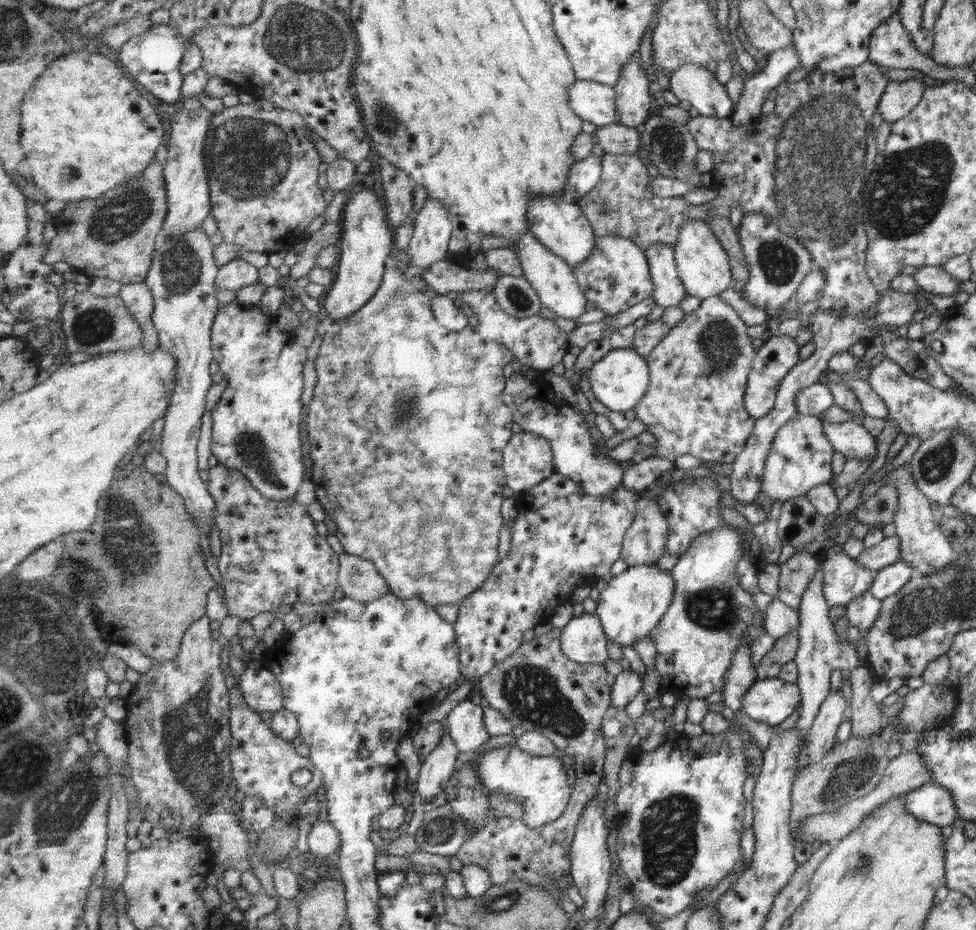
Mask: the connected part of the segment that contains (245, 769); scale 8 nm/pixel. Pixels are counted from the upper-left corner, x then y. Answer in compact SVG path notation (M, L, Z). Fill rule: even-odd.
M236 686L230 690L231 702L231 724L232 724L232 733L233 740L231 743L230 750L230 759L232 760L233 765L233 778L236 782L237 788L244 792L245 796L256 796L263 799L263 802L275 813L283 811L288 811L293 809L294 812L299 812L301 810L301 805L313 794L317 792L317 788L321 788L323 785L324 776L321 772L321 769L316 768L312 763L312 760L308 756L301 756L297 752L296 746L293 747L293 743L286 741L281 738L272 728L267 727L263 718L261 718L260 712L253 710L243 697L243 691L241 687ZM306 768L312 773L312 780L305 786L300 787L293 782L293 774L297 770L303 770Z

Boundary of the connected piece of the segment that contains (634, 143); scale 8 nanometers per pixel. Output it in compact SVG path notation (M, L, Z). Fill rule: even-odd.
M609 124L599 127L595 139L605 153L635 155L642 146L641 129Z

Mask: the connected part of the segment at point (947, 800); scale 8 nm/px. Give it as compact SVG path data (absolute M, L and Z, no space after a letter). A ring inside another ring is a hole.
M929 782L904 794L904 809L917 821L939 828L951 826L957 818L950 792Z

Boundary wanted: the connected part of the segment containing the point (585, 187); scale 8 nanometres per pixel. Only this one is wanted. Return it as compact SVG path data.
M589 155L587 158L577 161L571 167L564 186L564 192L567 193L566 199L575 203L576 200L583 199L599 184L602 170L602 156Z

